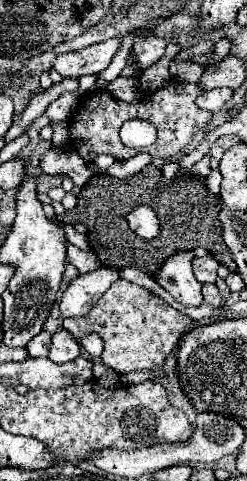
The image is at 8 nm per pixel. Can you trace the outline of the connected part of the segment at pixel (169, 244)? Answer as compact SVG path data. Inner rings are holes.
M148 165L138 175L130 179L116 179L110 175L94 175L80 191L78 203L72 211L66 211L62 223L84 223L88 227L88 241L92 251L98 255L100 263L106 267L138 267L150 275L154 275L160 265L174 253L194 247L204 247L212 257L216 257L224 267L230 267L230 253L222 239L222 229L218 223L218 209L214 207L214 197L206 191L206 183L192 175L186 175L182 183L172 181L168 185L160 185L162 173ZM148 205L156 211L160 219L160 233L146 241L142 249L146 253L136 253L136 233L128 227L126 215L138 207Z

